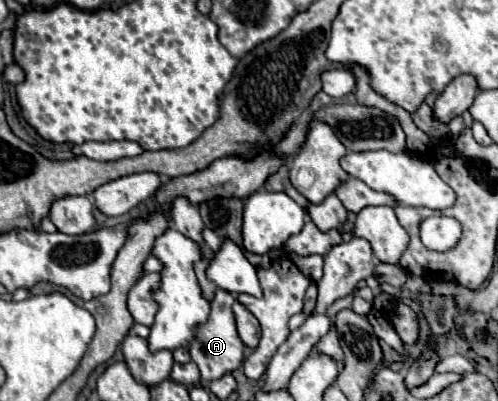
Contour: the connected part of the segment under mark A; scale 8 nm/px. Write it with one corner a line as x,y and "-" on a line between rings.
217,288
215,298
211,302
211,316
207,318
205,324
197,326
197,336
193,336
191,344
187,346
191,360
199,366
201,376
207,382
221,378
223,374
239,368
243,362
243,356
245,356
243,354
245,344
237,336
237,326
233,320
233,302
235,302
235,298
229,296
229,292
221,292
221,288

